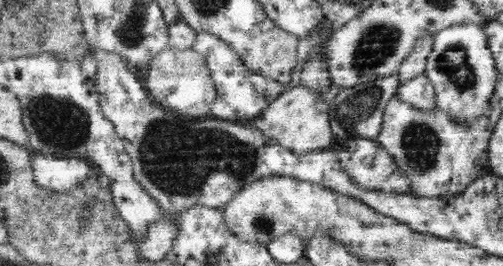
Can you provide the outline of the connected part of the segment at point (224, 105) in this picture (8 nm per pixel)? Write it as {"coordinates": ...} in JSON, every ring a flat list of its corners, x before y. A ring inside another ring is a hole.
{"coordinates":[[197,33,193,49,206,59,209,73,215,82,217,95,212,103,210,116,232,122,252,120,258,114,262,114,262,110,266,110,270,103,274,102,274,99,285,90,280,82,246,68,238,53,212,33]]}

